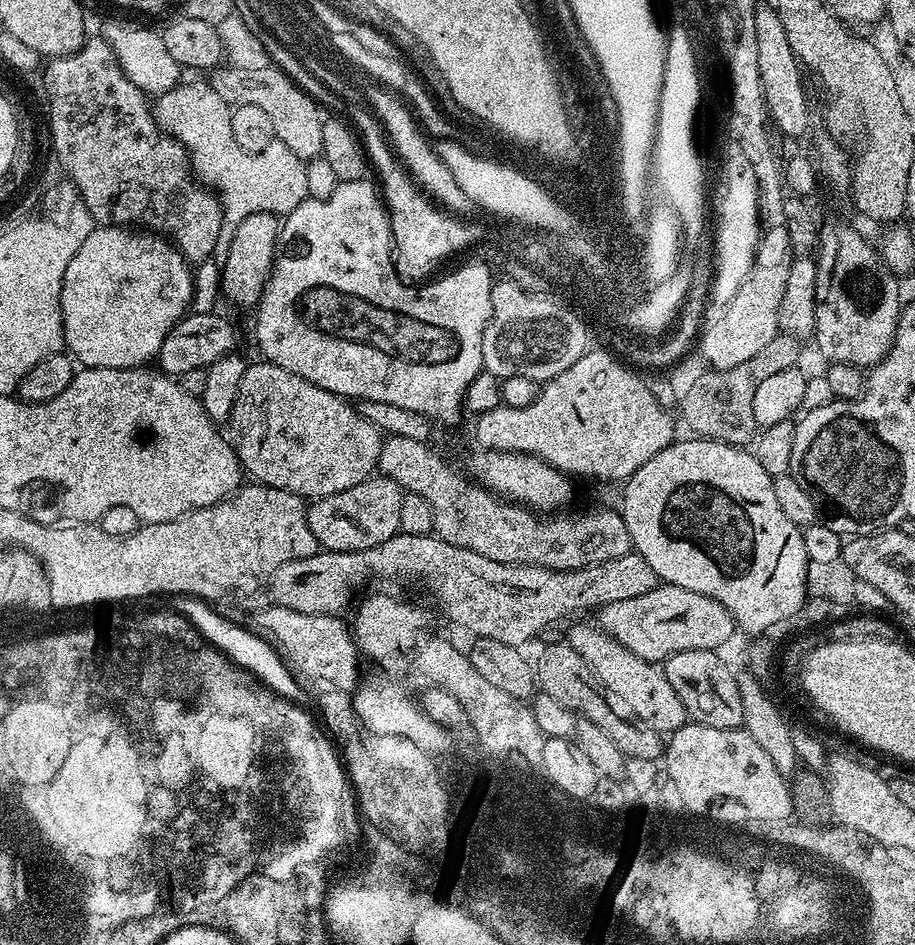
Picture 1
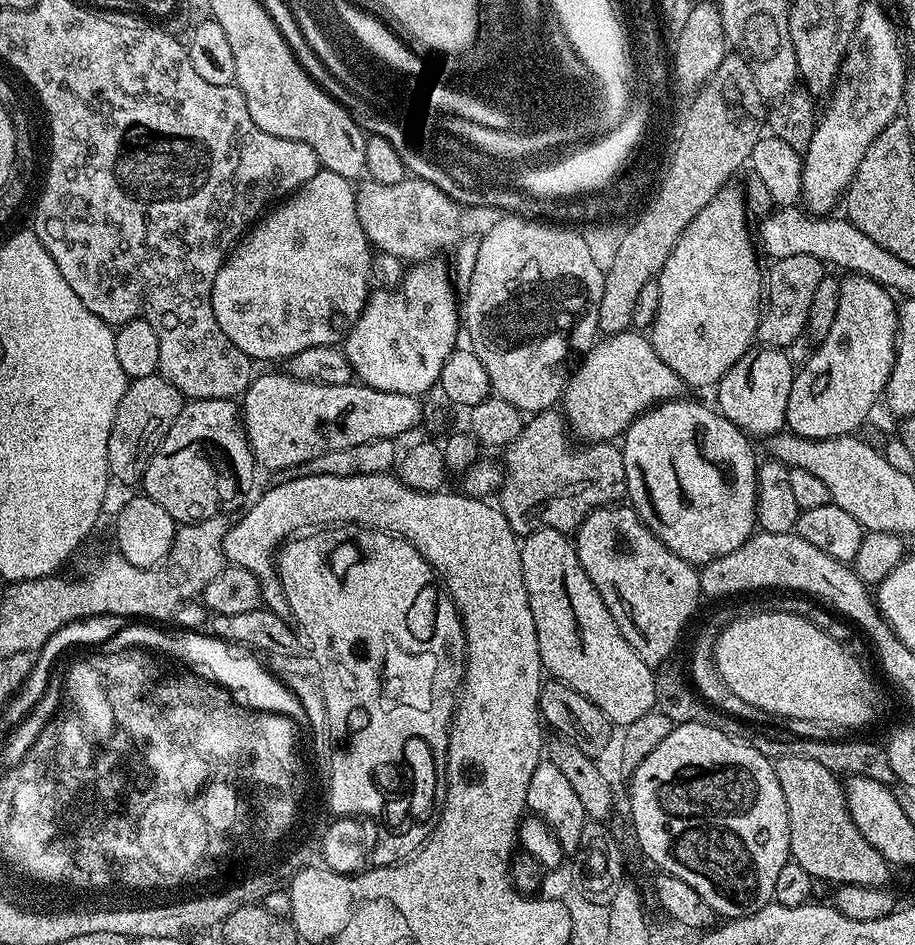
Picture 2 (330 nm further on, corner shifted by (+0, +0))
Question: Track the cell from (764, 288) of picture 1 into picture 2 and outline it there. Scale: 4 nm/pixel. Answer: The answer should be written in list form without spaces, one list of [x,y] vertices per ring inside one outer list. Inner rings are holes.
[[[725,186],[698,210],[694,222],[686,226],[682,238],[670,250],[670,258],[662,266],[658,281],[661,297],[658,298],[657,316],[650,329],[650,339],[658,358],[684,380],[685,385],[708,388],[719,384],[720,379],[753,347],[756,327],[762,311],[762,293],[766,288],[766,276],[760,272],[760,260],[754,232],[748,229],[750,213],[739,187]]]

